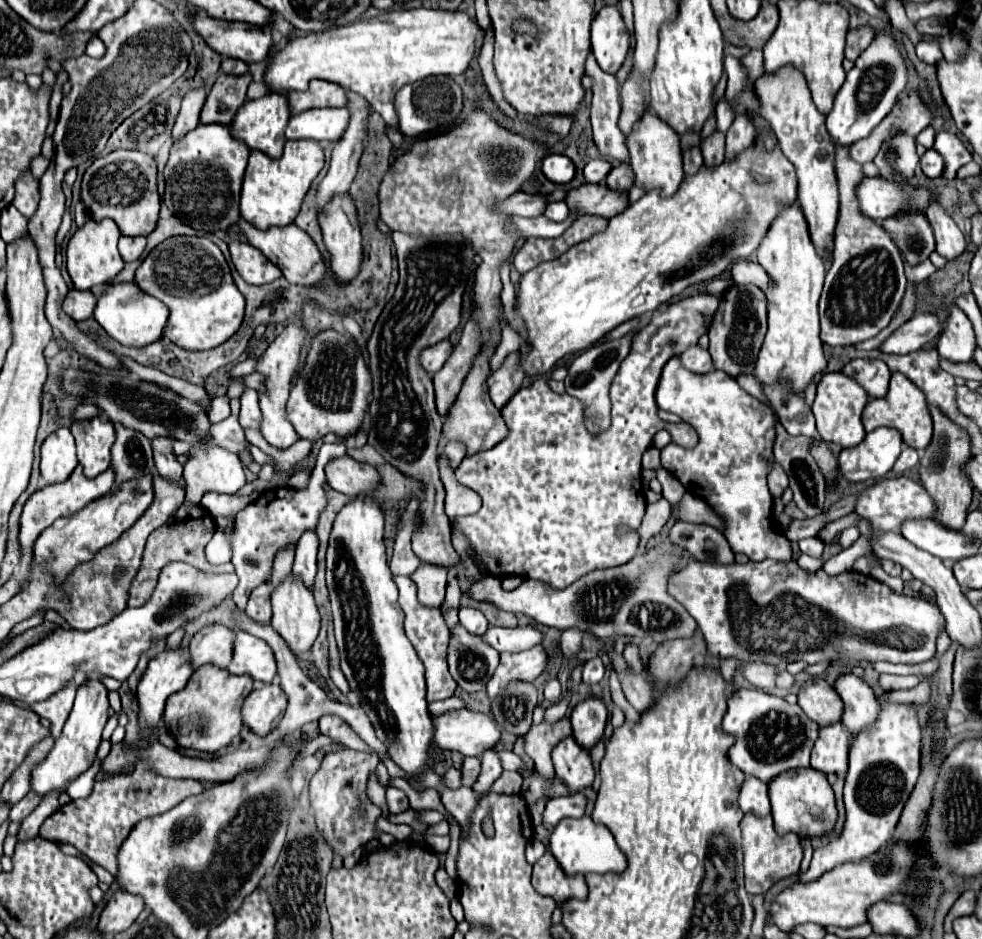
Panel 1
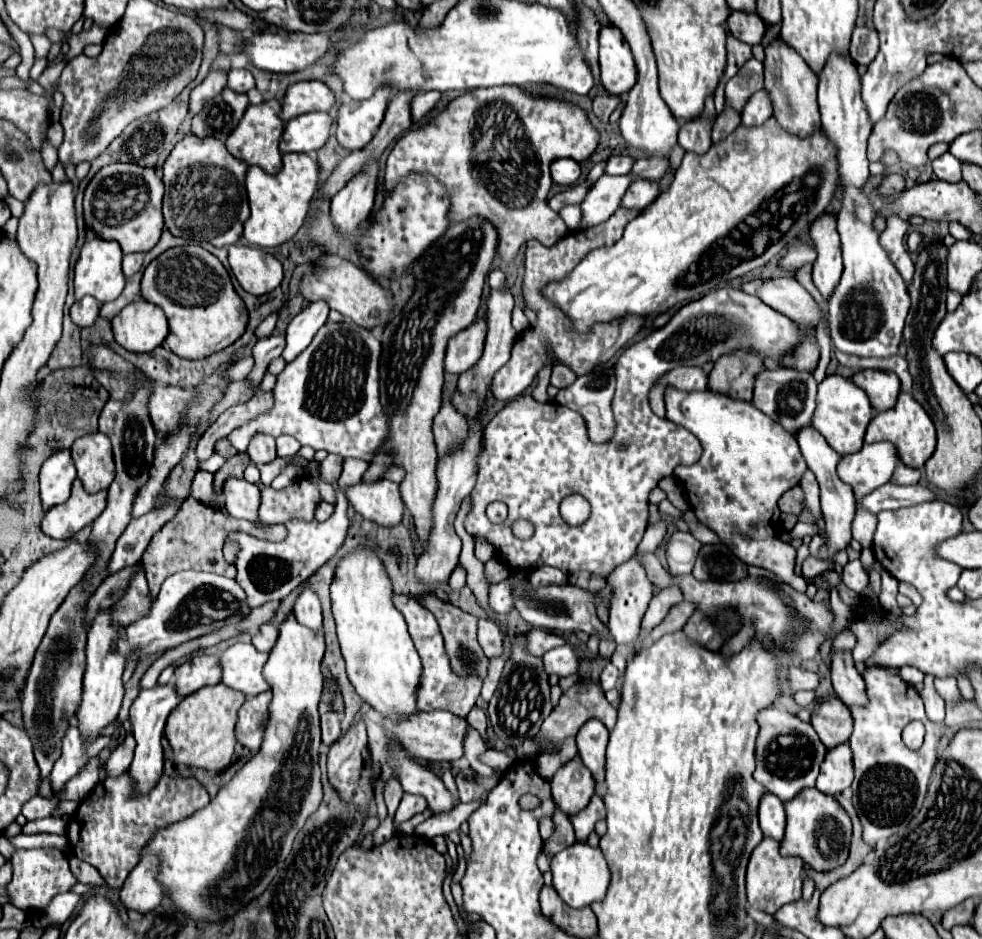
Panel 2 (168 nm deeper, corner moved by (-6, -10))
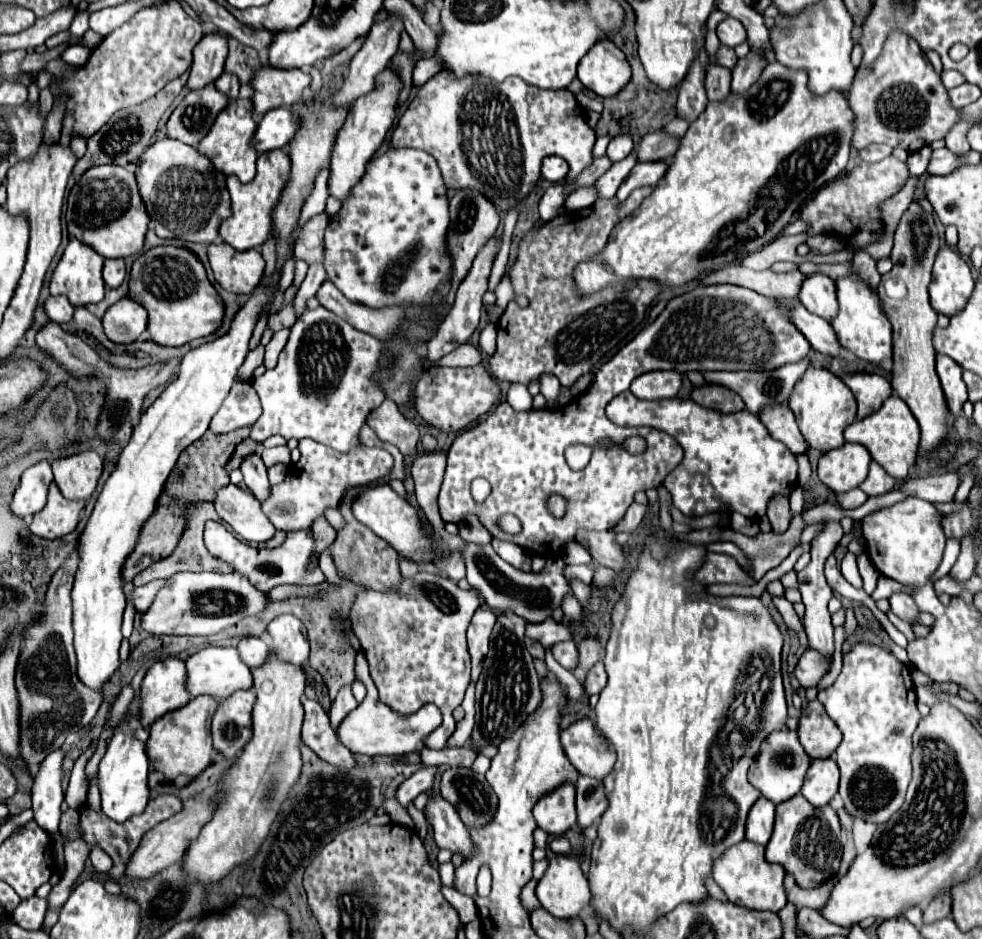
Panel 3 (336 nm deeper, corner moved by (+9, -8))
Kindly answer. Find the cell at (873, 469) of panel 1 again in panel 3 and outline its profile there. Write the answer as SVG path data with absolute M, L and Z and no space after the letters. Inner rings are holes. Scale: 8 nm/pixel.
M845 443L833 451L821 455L817 465L819 479L835 493L845 493L855 489L865 481L869 471L871 455L859 443Z

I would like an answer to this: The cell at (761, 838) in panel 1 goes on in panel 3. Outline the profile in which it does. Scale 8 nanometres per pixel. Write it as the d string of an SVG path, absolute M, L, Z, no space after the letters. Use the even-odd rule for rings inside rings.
M741 841L727 849L715 863L713 863L713 879L715 883L723 889L727 899L735 905L747 907L747 909L757 909L757 911L781 911L787 905L787 897L783 891L783 877L785 869L779 865L767 863L765 857L765 847L753 845L751 841Z

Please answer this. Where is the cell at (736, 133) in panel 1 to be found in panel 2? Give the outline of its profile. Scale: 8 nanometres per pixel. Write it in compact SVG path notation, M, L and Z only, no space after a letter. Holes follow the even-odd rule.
M758 91L758 95L752 95L748 99L746 109L742 113L742 125L744 127L758 127L760 123L766 123L772 117L772 105L768 103L766 91Z

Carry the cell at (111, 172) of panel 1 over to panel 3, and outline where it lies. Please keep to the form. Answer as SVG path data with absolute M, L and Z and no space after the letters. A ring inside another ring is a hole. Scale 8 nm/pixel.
M99 165L83 173L69 193L67 231L81 243L93 247L101 257L129 257L143 249L149 215L139 197L135 175L119 165Z

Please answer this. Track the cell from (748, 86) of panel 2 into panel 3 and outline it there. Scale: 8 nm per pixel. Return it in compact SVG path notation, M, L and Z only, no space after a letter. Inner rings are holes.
M719 45L715 57L717 57L717 63L719 63L719 65L725 65L727 69L733 69L733 65L735 65L735 61L737 61L735 51L733 51L731 47L725 47L725 45Z

